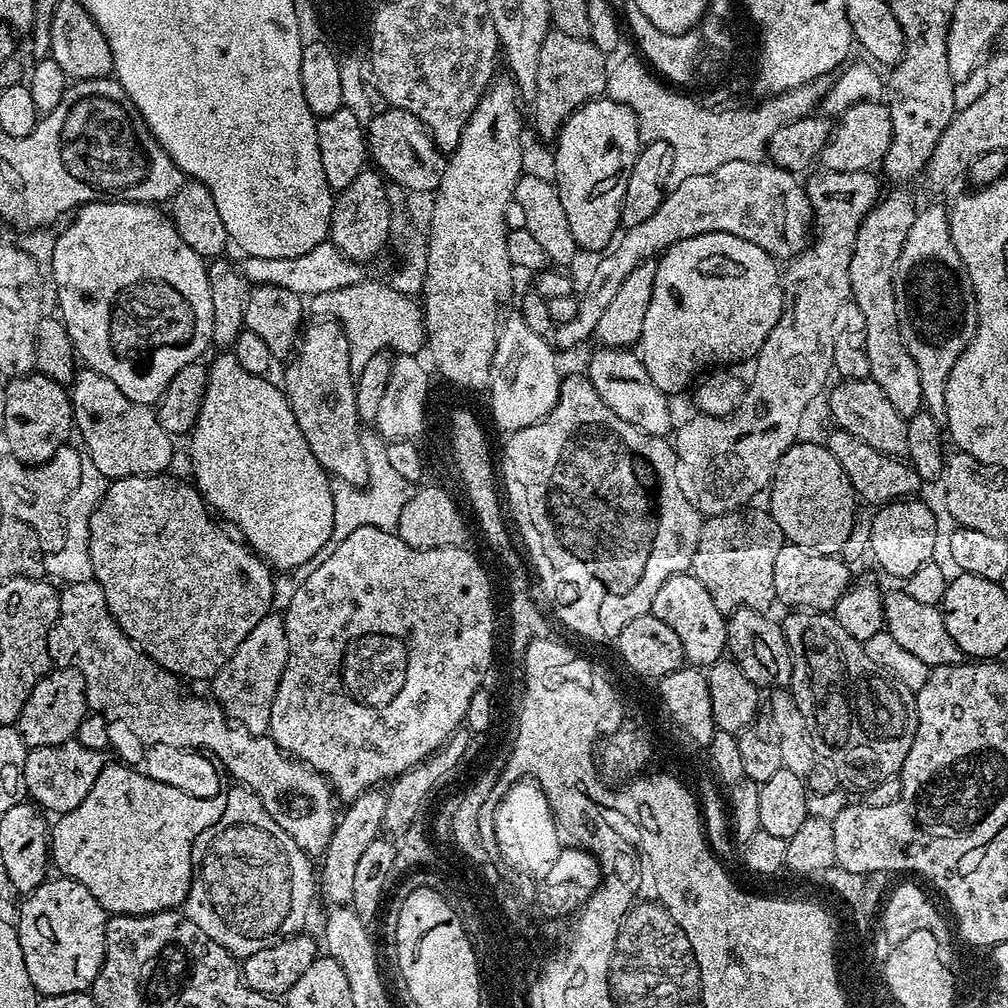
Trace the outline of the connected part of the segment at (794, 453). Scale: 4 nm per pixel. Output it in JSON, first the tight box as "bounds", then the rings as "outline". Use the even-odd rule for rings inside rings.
{"bounds":[770,443,858,556],"outline":[[[823,443],[791,444],[776,463],[771,492],[770,511],[784,531],[785,541],[827,556],[837,555],[843,549],[858,511],[858,497],[842,466],[838,466],[838,458]]]}

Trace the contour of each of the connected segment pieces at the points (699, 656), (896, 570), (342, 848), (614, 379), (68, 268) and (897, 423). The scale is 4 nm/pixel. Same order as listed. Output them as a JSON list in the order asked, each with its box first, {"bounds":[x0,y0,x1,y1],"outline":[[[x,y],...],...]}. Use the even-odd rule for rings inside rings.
[{"bounds":[650,572,728,666],"outline":[[[679,572],[676,576],[666,578],[658,589],[650,613],[658,622],[666,622],[674,634],[678,634],[678,642],[682,642],[684,659],[692,666],[707,666],[725,659],[728,652],[728,621],[725,613],[720,612],[709,591],[702,582],[688,572]]]},{"bounds":[870,498,937,582],"outline":[[[921,498],[895,500],[875,509],[870,526],[870,556],[888,576],[900,582],[907,581],[914,570],[926,566],[937,555],[936,516],[932,508]]]},{"bounds":[318,791,387,906],"outline":[[[383,791],[364,792],[357,800],[351,801],[348,808],[339,813],[336,828],[322,857],[324,866],[318,870],[318,892],[332,903],[332,906],[348,906],[352,903],[354,894],[354,873],[362,853],[370,842],[381,835],[386,814],[387,795]]]},{"bounds":[586,347,673,437],"outline":[[[597,347],[597,352],[588,360],[586,375],[598,398],[618,414],[626,422],[649,432],[652,436],[667,437],[673,431],[672,408],[668,405],[669,397],[654,382],[650,382],[650,374],[646,374],[646,366],[635,351],[628,348]]]},{"bounds":[52,198,214,406],"outline":[[[105,198],[97,200],[93,203],[83,205],[83,207],[75,213],[75,216],[77,215],[76,221],[74,221],[73,224],[70,225],[69,228],[57,238],[56,245],[52,248],[52,280],[56,283],[56,300],[60,303],[60,312],[58,311],[58,316],[59,319],[64,321],[66,330],[72,339],[72,344],[76,347],[77,357],[79,357],[79,359],[83,361],[87,367],[93,368],[95,372],[102,374],[106,378],[110,378],[110,382],[114,382],[114,386],[118,386],[118,390],[122,390],[122,394],[126,394],[126,398],[130,398],[139,404],[152,406],[159,401],[161,396],[163,396],[166,386],[170,386],[170,382],[174,378],[174,374],[178,374],[178,370],[182,370],[182,366],[190,366],[191,364],[197,363],[197,361],[201,359],[200,355],[202,355],[207,348],[210,348],[210,345],[212,344],[212,327],[214,326],[214,302],[210,302],[210,282],[208,281],[208,264],[206,263],[205,257],[198,255],[197,252],[192,250],[190,246],[182,240],[179,233],[176,232],[176,226],[172,221],[171,215],[169,215],[165,209],[163,212],[162,209],[155,208],[155,206],[160,206],[157,206],[152,202],[140,202],[144,204],[127,204],[124,200],[127,199]]]},{"bounds":[828,378,907,458],"outline":[[[857,378],[854,380],[841,379],[839,383],[831,385],[832,393],[828,396],[828,412],[836,419],[835,427],[845,428],[847,432],[854,434],[854,438],[862,438],[862,442],[866,442],[866,446],[874,446],[874,450],[878,450],[882,454],[897,458],[907,457],[907,419],[902,414],[898,414],[898,410],[894,410],[894,406],[890,406],[889,400],[886,398],[886,394],[882,394],[878,382],[874,382],[870,378]]]}]

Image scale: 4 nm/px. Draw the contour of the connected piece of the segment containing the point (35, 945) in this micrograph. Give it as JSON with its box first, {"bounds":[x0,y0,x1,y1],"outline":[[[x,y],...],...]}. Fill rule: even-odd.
{"bounds":[16,876,108,996],"outline":[[[54,876],[45,879],[35,891],[29,893],[18,918],[16,917],[19,946],[36,991],[42,996],[87,991],[91,989],[105,960],[105,926],[108,913],[94,898],[94,894],[76,879]]]}

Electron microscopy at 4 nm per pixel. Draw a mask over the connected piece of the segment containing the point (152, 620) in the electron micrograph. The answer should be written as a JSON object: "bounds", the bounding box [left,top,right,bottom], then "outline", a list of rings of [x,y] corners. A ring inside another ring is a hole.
{"bounds":[90,474,276,681],"outline":[[[141,474],[131,478],[120,478],[109,483],[108,491],[101,498],[95,510],[92,512],[90,522],[90,550],[92,551],[92,575],[100,583],[102,590],[106,592],[106,600],[110,614],[118,622],[118,626],[124,629],[130,640],[136,643],[141,652],[145,652],[154,662],[158,662],[168,672],[173,672],[177,678],[188,680],[211,681],[220,670],[228,657],[238,650],[243,639],[250,634],[254,626],[266,618],[273,611],[274,606],[268,599],[276,592],[276,584],[271,580],[273,569],[267,560],[263,559],[256,552],[252,551],[247,544],[231,540],[223,532],[221,521],[215,515],[206,513],[204,497],[196,489],[195,483],[184,480],[160,480],[164,478],[149,478]]]}

